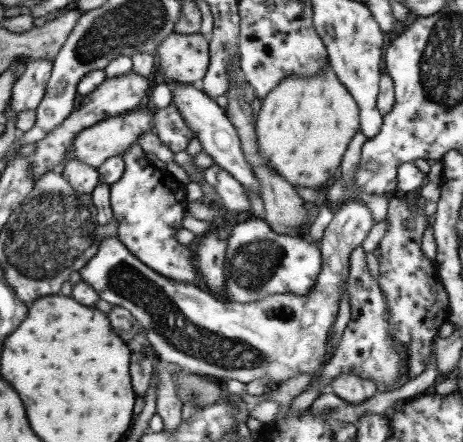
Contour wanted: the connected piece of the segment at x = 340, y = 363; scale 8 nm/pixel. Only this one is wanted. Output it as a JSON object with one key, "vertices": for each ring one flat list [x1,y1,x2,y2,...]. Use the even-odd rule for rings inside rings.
{"vertices":[[361,246,356,247,349,254,348,277,346,278,346,290,349,303,349,321,341,334,335,352,322,365,322,372,318,378,312,377,304,389,325,385,328,390,330,381,338,373,354,373,363,379,372,381,381,390,393,385,397,377,401,375,401,361,399,353,393,347,392,329,388,321,388,311,383,293,380,292,378,280,374,280,365,264,365,252]]}

